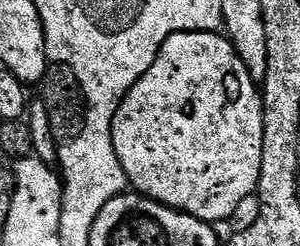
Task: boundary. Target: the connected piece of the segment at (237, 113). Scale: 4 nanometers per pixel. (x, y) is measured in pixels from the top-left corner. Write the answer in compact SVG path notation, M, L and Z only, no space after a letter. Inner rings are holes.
M183 31L174 33L162 45L154 65L146 69L146 73L132 86L130 93L118 105L118 113L114 113L112 140L114 153L118 153L118 161L122 161L122 169L126 173L131 190L153 199L155 203L165 203L176 211L192 215L209 225L228 221L238 205L246 197L250 197L260 186L260 170L262 169L262 125L264 124L264 100L258 84L242 65L242 57L234 49L234 45L223 34L215 31Z

